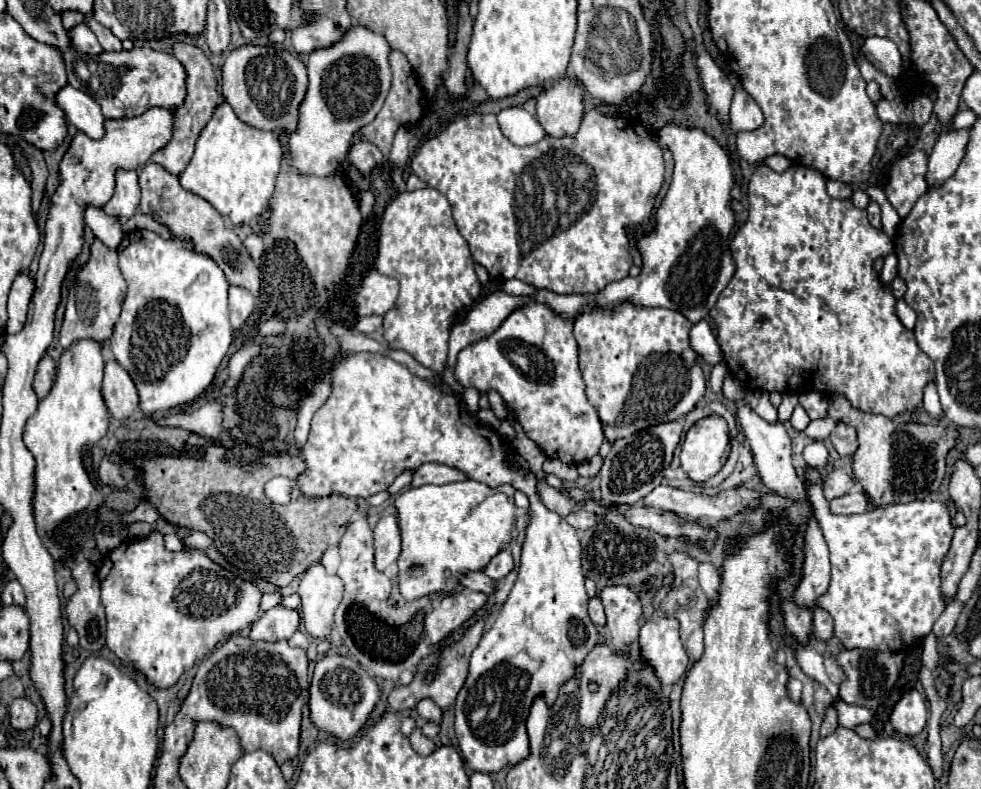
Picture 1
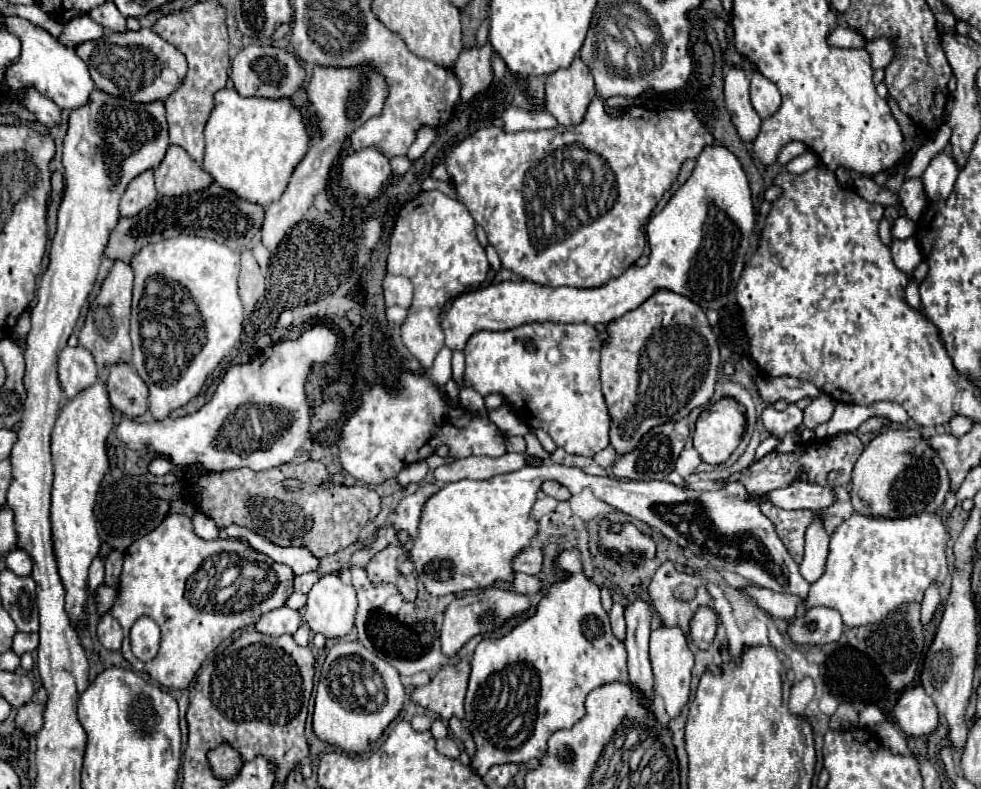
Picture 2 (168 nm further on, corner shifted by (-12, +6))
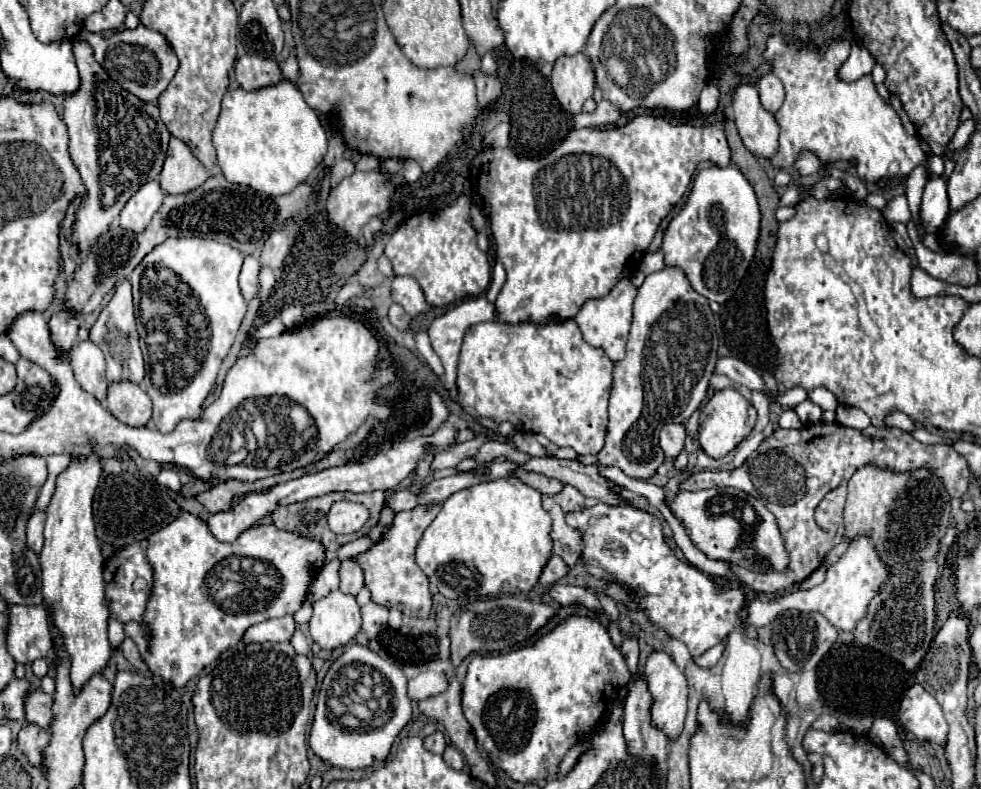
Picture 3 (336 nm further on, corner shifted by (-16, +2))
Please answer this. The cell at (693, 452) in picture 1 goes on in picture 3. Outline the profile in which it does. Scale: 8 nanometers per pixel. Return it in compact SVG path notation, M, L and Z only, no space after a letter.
M730 388L718 390L714 392L714 396L706 402L706 406L700 412L698 442L710 458L724 458L752 432L754 422L756 422L756 410L740 392L730 390Z

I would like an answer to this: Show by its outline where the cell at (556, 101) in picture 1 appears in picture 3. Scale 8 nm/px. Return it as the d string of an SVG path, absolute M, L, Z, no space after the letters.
M578 52L574 56L562 56L556 60L550 76L552 92L568 114L580 114L588 98L596 88L596 78L590 60Z

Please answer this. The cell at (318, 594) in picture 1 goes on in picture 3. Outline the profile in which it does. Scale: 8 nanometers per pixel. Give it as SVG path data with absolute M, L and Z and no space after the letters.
M332 590L328 596L314 602L314 614L310 618L310 636L324 650L334 650L338 646L346 646L358 634L362 624L362 612L352 594L342 594L340 590Z

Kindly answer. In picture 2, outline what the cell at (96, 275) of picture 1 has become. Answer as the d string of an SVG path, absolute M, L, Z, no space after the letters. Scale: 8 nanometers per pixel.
M114 262L112 272L104 280L96 300L92 302L84 328L78 336L80 346L88 348L94 358L98 368L104 366L114 366L120 362L130 364L132 362L132 344L130 344L130 334L128 334L128 322L130 322L130 302L132 302L132 268L124 262Z

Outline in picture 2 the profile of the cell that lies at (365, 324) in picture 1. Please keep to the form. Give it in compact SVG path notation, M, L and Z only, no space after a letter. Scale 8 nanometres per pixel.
M390 306L388 310L386 310L386 318L390 320L390 322L394 322L394 324L404 324L404 320L406 320L406 316L408 316L408 310L406 308L402 308L402 306Z

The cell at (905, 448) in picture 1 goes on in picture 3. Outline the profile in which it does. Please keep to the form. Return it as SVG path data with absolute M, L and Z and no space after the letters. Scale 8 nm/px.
M868 464L856 470L848 482L844 522L846 540L826 554L824 566L832 566L846 552L850 538L866 534L874 542L882 562L890 568L886 588L870 602L868 616L858 622L854 638L858 644L870 646L900 662L904 670L916 672L934 638L934 586L938 580L936 552L940 538L950 524L950 496L940 478L928 468L898 472Z

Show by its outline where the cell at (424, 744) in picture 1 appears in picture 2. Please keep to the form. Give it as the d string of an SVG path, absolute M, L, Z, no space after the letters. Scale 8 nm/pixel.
M446 736L446 738L438 740L436 748L440 750L440 754L444 754L448 758L458 758L460 756L460 746L458 746L458 742L452 736Z

